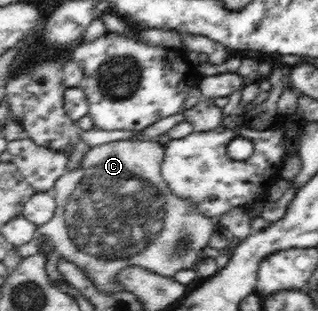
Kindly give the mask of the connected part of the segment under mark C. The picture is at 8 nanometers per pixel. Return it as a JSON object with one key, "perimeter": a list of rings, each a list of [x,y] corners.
{"perimeter":[[[130,139],[117,140],[89,147],[89,151],[83,155],[83,161],[77,165],[78,167],[75,170],[65,173],[65,175],[55,181],[55,185],[53,185],[52,192],[57,205],[55,213],[53,217],[49,219],[49,222],[45,222],[38,226],[37,236],[47,236],[54,246],[54,253],[61,258],[73,262],[75,266],[81,268],[83,273],[85,273],[93,284],[97,286],[97,290],[101,290],[101,292],[115,293],[122,290],[120,283],[118,283],[114,277],[118,276],[119,271],[125,269],[125,267],[139,266],[147,271],[168,278],[173,278],[175,273],[181,269],[192,269],[197,262],[204,258],[203,249],[208,246],[207,242],[209,238],[216,233],[217,227],[220,226],[217,218],[195,213],[191,202],[176,197],[176,195],[172,193],[168,183],[163,180],[163,176],[161,176],[164,153],[165,148],[157,142],[157,139],[151,141],[131,141]]]}

